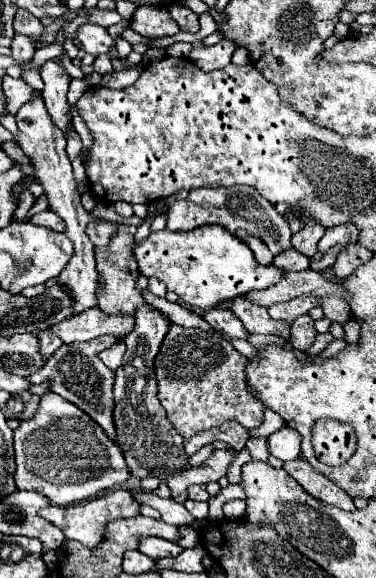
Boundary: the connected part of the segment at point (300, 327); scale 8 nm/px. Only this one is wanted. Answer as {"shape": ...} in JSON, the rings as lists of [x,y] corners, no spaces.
{"shape":[[[304,314],[304,316],[298,316],[294,322],[292,322],[292,334],[290,334],[290,340],[292,340],[292,346],[300,352],[308,350],[312,346],[312,342],[316,340],[316,328],[314,328],[314,320]]]}

